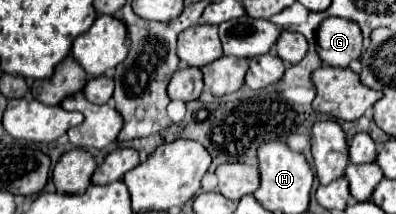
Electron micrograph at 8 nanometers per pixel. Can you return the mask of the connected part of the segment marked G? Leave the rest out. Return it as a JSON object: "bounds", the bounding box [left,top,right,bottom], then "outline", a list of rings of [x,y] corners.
{"bounds":[316,18,364,68],"outline":[[[326,18],[318,28],[316,42],[324,64],[334,68],[348,68],[352,60],[360,60],[364,54],[360,26],[350,20]]]}

